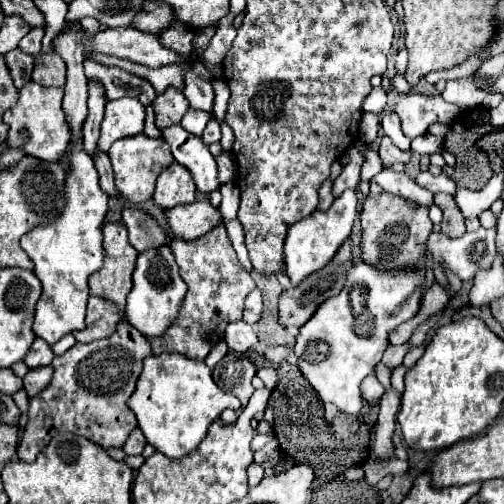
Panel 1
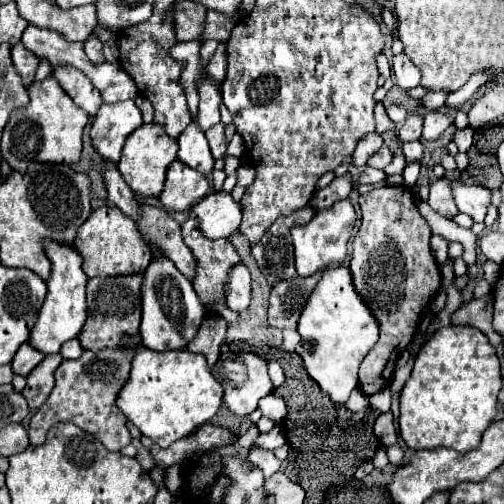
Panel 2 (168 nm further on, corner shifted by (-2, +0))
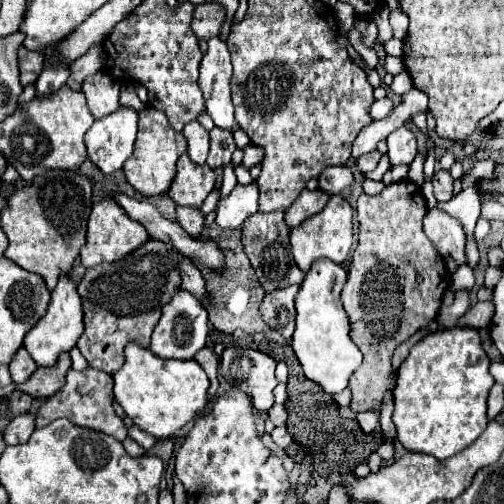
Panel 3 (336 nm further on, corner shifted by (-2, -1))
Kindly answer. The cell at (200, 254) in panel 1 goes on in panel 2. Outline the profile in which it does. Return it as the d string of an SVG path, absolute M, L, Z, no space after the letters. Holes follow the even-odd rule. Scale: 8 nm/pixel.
M192 218L182 224L182 238L184 238L184 244L190 248L194 260L196 260L196 274L194 274L192 284L194 284L194 290L196 290L202 306L212 308L216 302L226 304L226 286L228 286L230 270L234 266L242 264L242 258L238 256L236 248L230 244L228 238L222 238L222 240L204 238L204 234L198 230L198 222L194 222Z

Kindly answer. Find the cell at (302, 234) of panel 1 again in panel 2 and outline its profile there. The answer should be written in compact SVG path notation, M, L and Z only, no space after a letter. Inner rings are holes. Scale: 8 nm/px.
M346 198L346 200L334 202L334 206L330 206L326 210L320 210L308 224L294 226L290 230L290 234L292 234L292 242L294 242L298 276L310 276L322 268L342 264L342 260L346 258L346 244L352 236L354 220L356 220L356 210L354 210L352 202Z

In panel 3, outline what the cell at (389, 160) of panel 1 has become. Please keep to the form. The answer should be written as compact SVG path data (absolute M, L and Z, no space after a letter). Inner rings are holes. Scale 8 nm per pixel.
M370 151L370 153L366 153L366 155L362 155L362 157L356 159L356 167L358 167L362 173L372 171L372 169L378 165L380 157L382 157L382 155L380 155L378 151Z

